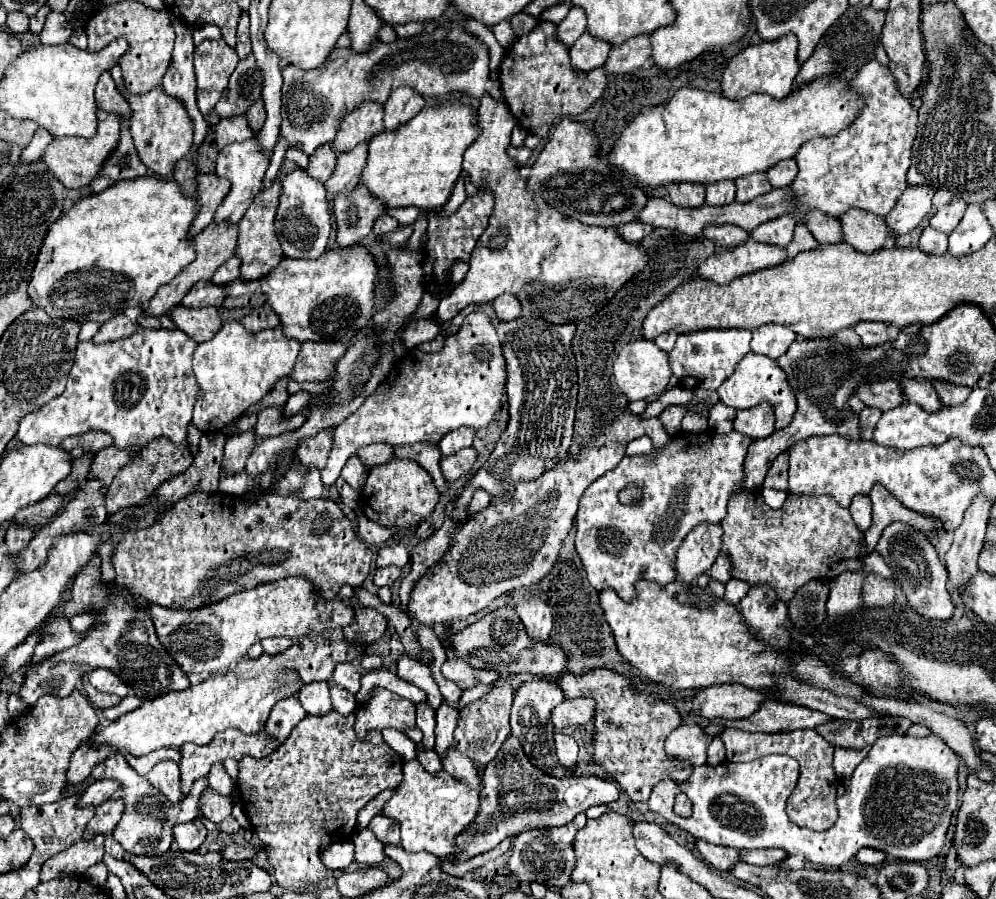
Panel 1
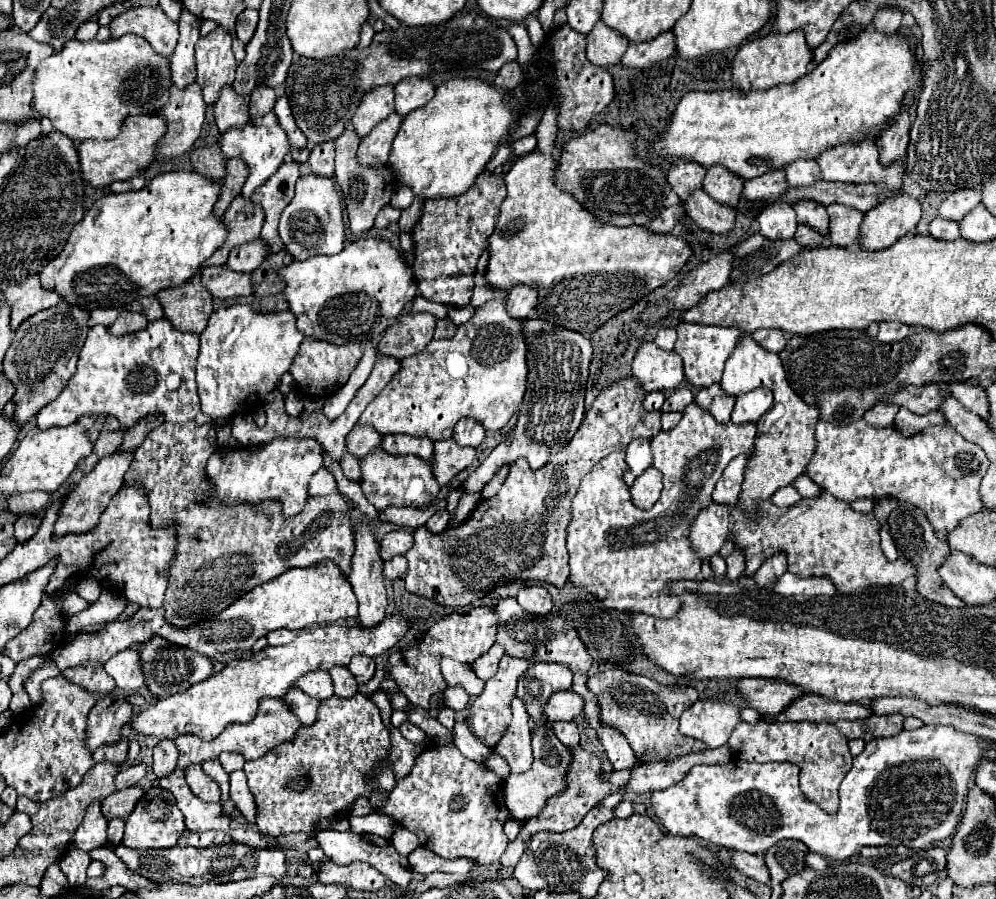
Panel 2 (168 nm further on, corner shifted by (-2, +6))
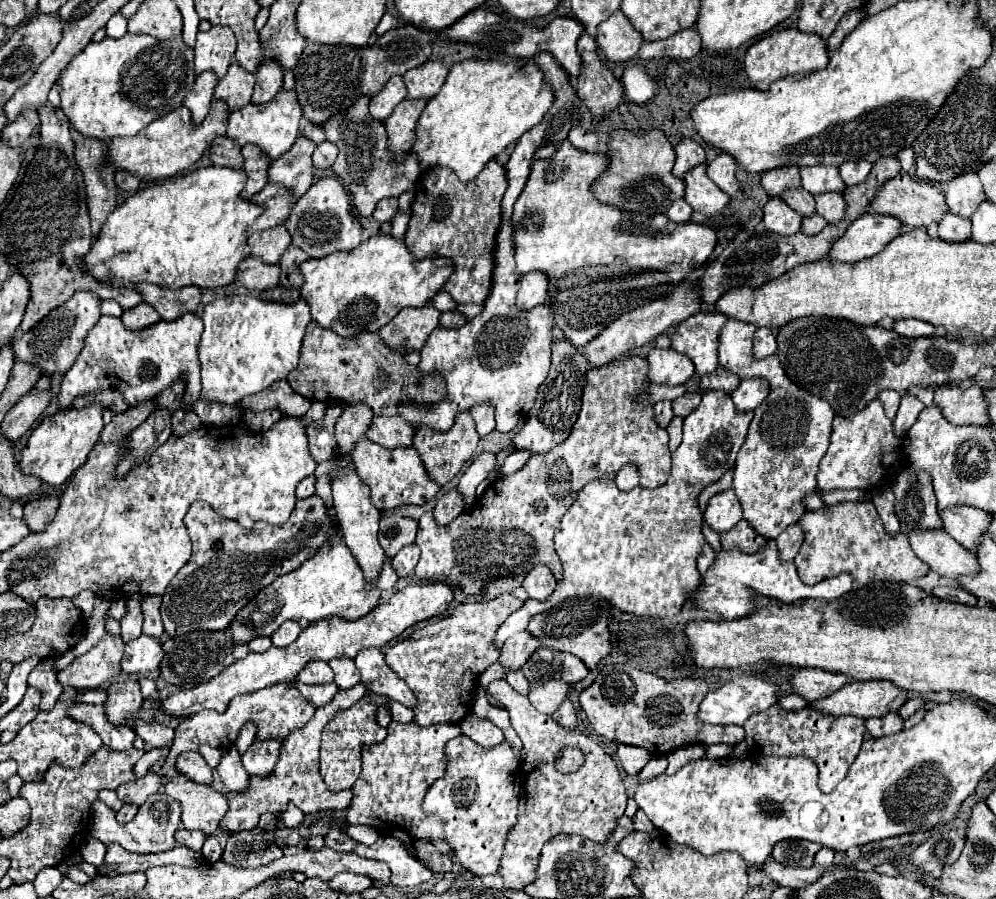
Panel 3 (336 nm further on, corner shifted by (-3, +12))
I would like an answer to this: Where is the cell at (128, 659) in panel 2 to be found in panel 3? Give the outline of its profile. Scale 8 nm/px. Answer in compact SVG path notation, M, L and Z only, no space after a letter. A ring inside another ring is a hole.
M141 634L137 640L125 644L125 656L121 668L125 674L151 674L165 658L159 638Z

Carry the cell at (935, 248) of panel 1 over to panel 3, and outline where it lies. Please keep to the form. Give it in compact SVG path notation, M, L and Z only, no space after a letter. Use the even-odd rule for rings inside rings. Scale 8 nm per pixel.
M947 212L943 224L939 224L939 238L945 242L967 242L971 240L971 220Z

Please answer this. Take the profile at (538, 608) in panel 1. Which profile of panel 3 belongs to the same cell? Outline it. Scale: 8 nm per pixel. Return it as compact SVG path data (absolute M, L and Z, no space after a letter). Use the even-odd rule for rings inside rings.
M535 566L529 570L529 574L523 580L523 588L529 592L529 598L535 600L547 600L547 596L555 590L557 582L547 566Z

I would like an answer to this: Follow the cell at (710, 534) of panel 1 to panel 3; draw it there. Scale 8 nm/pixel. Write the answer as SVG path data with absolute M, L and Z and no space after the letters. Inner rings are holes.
M723 490L715 498L709 500L703 518L715 532L719 532L719 534L727 532L743 518L741 502L737 500L733 490L727 490L727 492Z

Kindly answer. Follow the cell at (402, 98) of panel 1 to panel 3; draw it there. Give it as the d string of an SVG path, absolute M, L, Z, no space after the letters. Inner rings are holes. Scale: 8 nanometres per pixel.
M427 60L419 68L405 72L407 98L431 100L445 84L447 74L449 74L449 68L441 60Z

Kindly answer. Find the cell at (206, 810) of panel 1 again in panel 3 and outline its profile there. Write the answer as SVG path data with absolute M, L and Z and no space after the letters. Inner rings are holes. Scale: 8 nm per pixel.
M183 752L177 756L175 766L181 774L189 776L189 780L197 782L197 784L211 784L213 776L211 776L211 768L205 762L205 758L199 752Z

